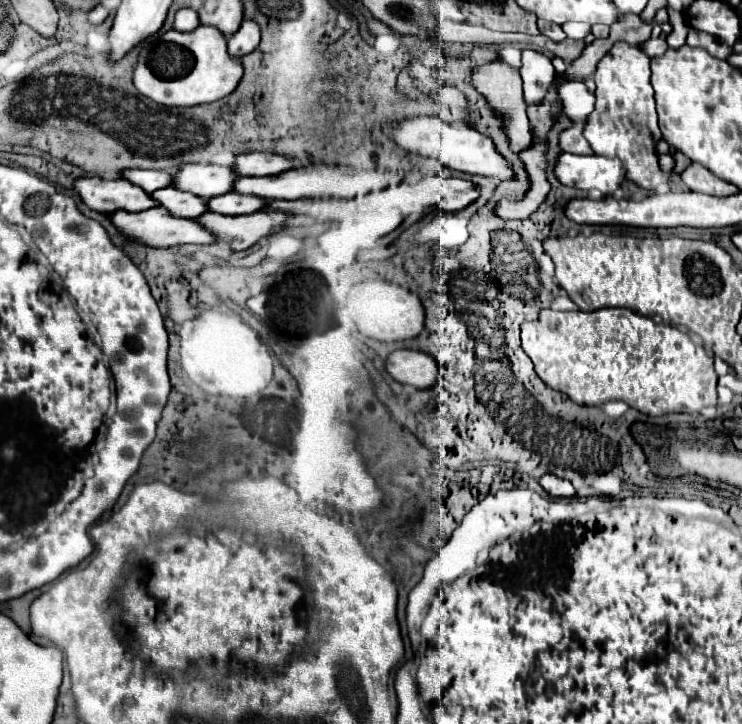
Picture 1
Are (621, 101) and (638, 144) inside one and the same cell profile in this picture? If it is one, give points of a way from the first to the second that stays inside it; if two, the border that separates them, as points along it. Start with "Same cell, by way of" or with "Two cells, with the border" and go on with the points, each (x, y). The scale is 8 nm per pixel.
Same cell, by way of (640, 119)

